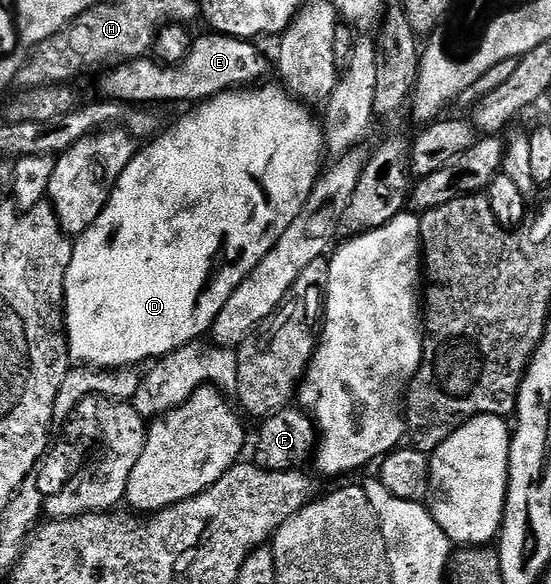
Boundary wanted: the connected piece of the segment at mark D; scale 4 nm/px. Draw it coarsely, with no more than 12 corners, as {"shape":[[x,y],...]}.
{"shape":[[279,83],[153,135],[75,241],[68,355],[201,339],[298,218],[324,130]]}

